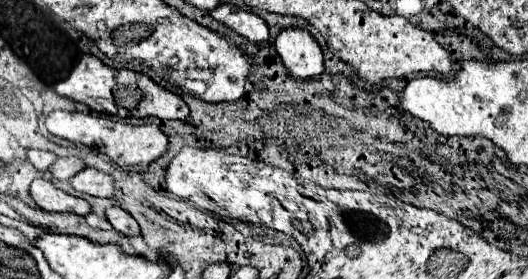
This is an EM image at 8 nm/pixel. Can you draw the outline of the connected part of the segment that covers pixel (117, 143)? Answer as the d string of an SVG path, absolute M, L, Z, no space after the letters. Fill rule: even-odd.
M52 111L46 117L46 129L52 135L64 137L72 143L80 143L80 145L88 145L98 149L100 153L108 155L112 161L116 161L116 165L120 167L140 167L140 165L148 165L154 159L162 157L166 147L168 147L168 137L160 131L158 125L148 123L148 125L128 125L128 123L120 123L114 121L108 115L88 115L88 113L78 113L78 111Z

